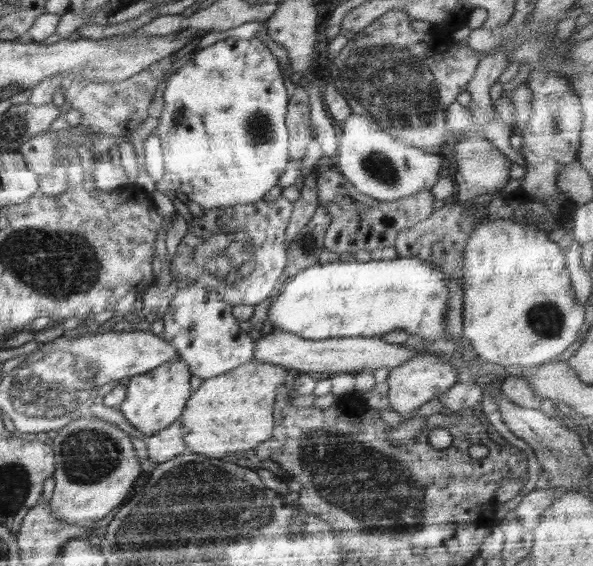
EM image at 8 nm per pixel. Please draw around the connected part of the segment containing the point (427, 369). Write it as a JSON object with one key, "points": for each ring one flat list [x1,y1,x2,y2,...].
{"points":[[436,355,413,356,412,359,389,371,387,378,389,410,398,412,404,420,414,418,423,405,445,394,451,386,461,380,459,370,452,363]]}

